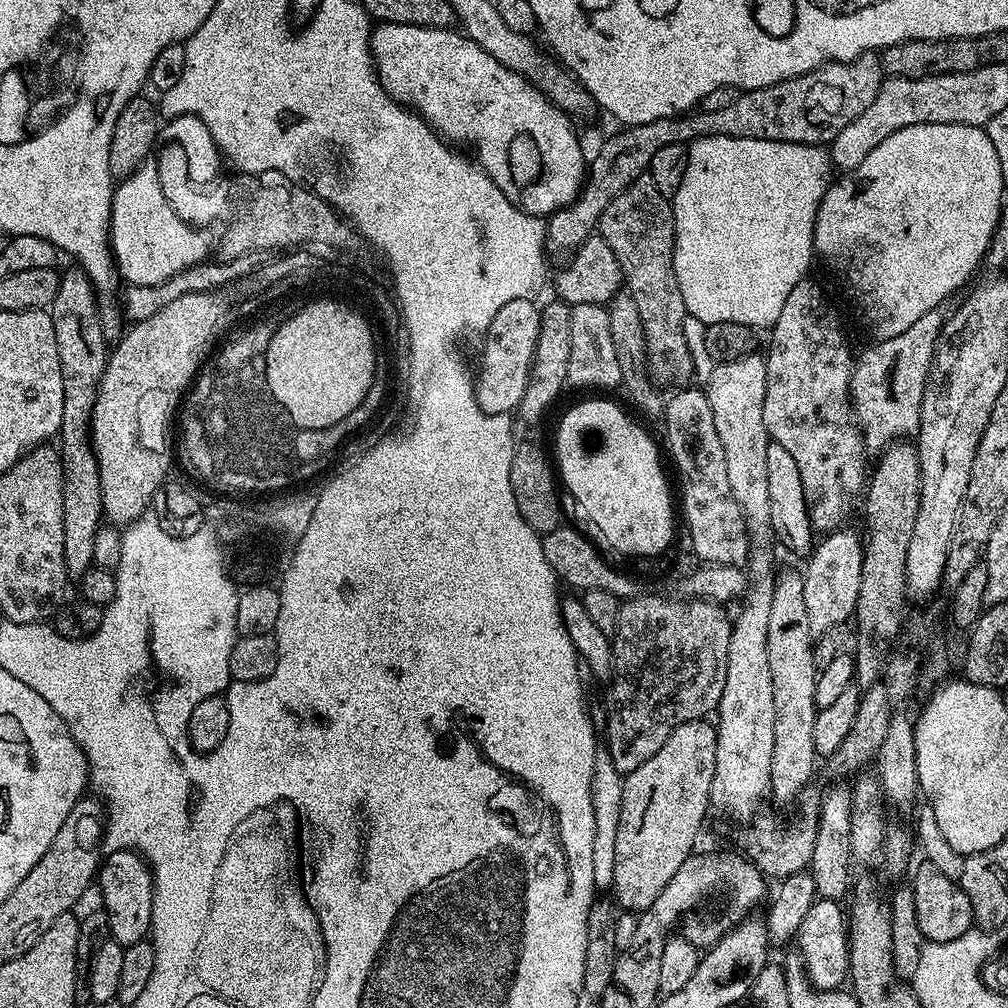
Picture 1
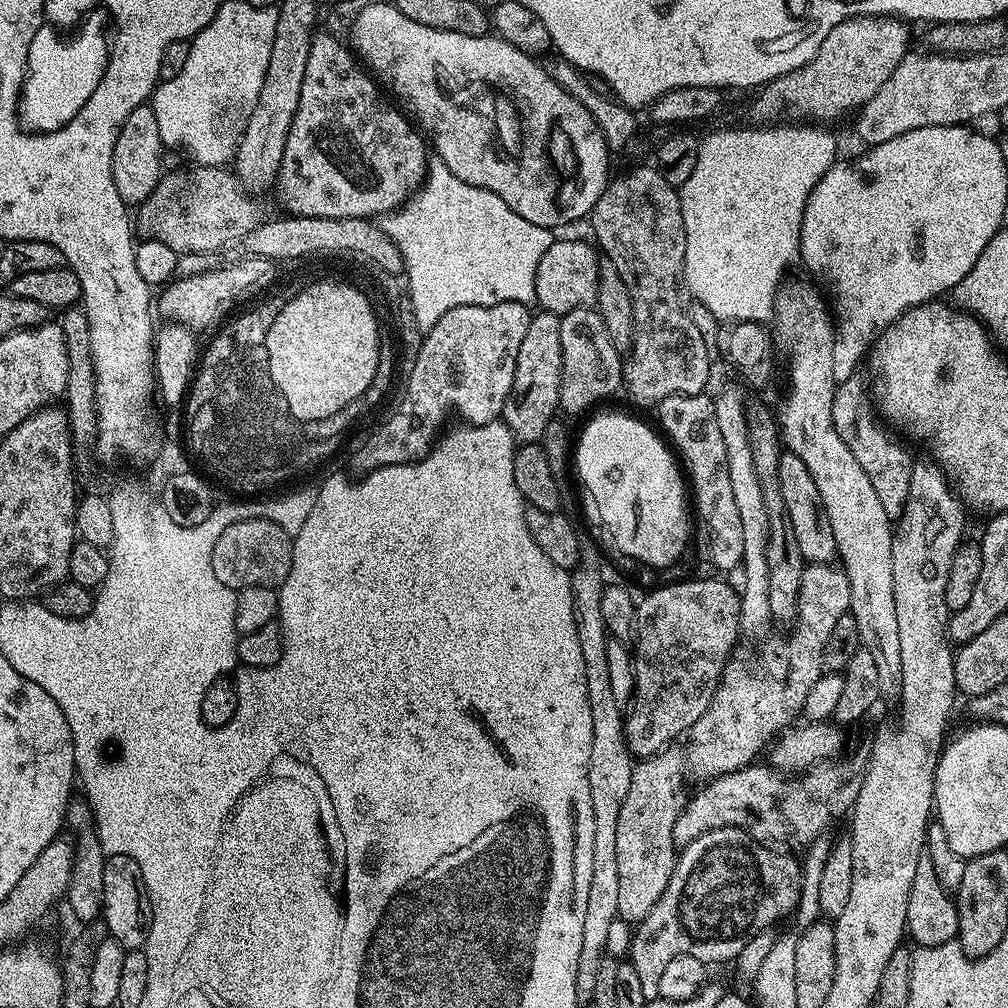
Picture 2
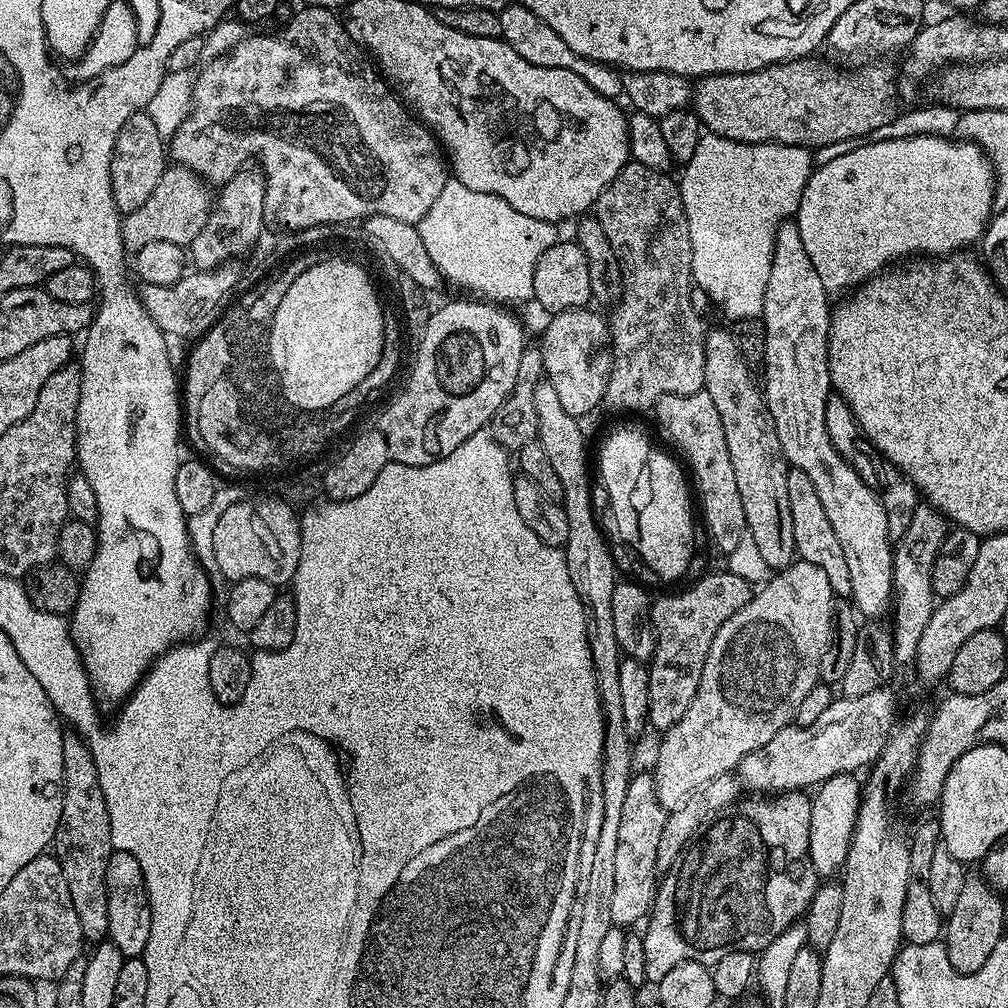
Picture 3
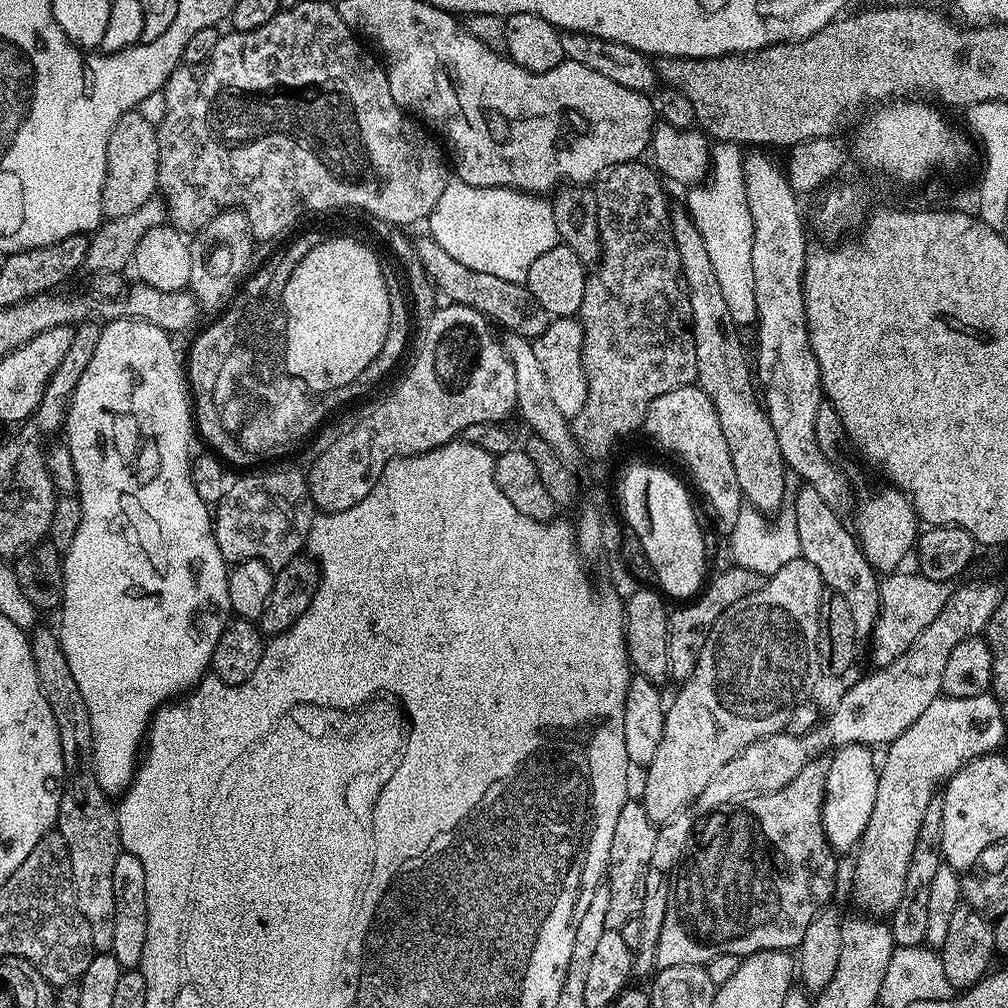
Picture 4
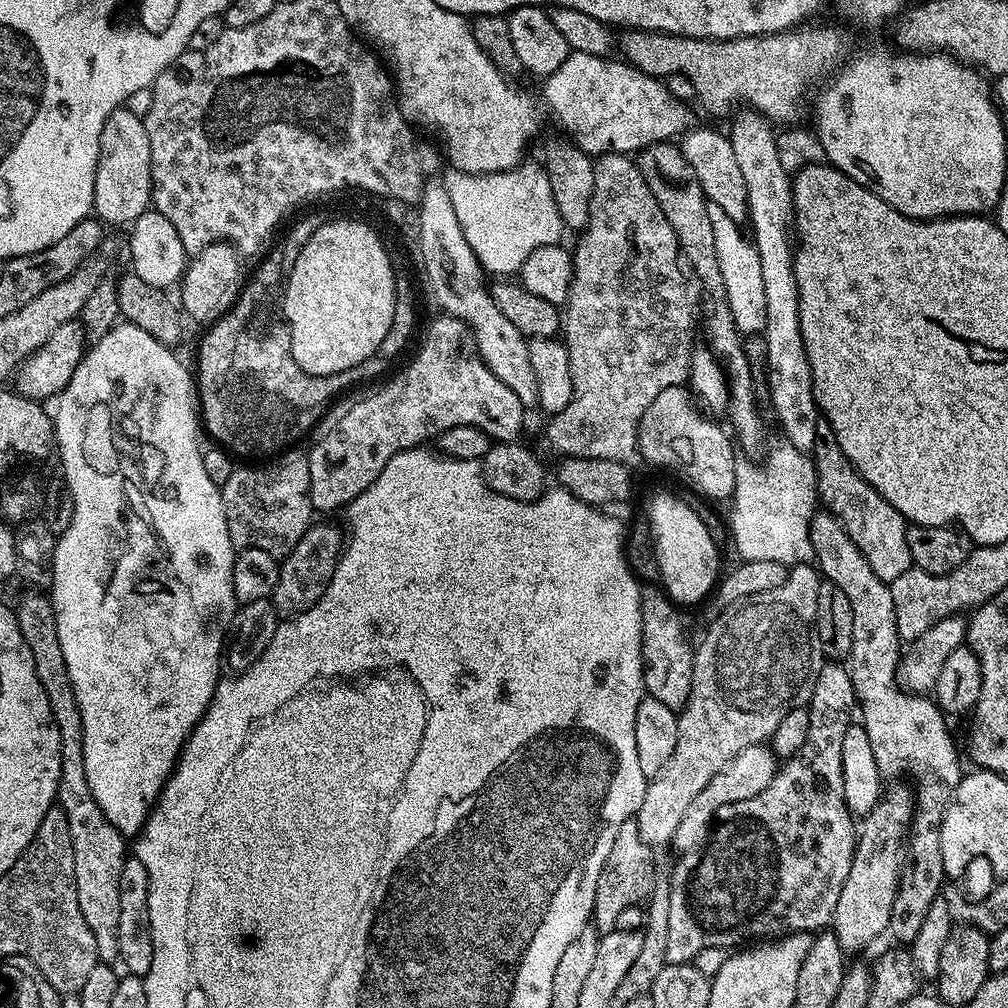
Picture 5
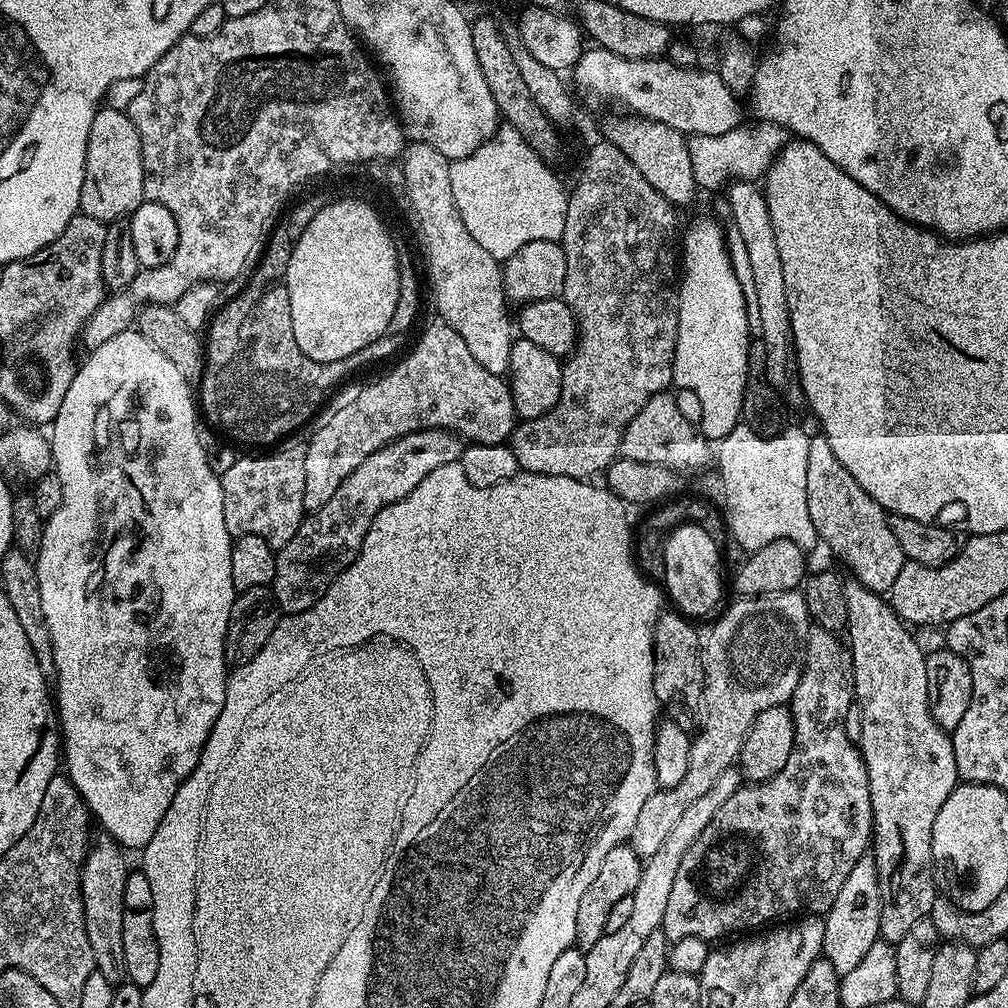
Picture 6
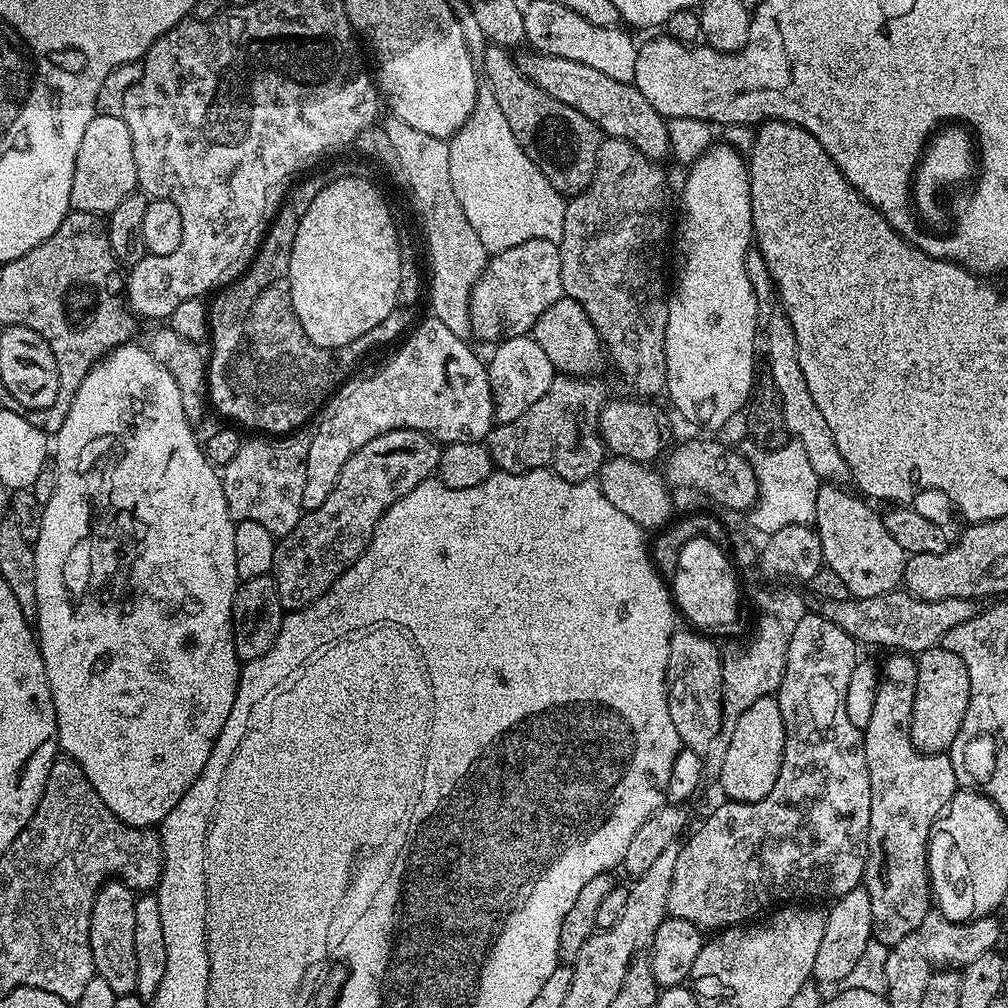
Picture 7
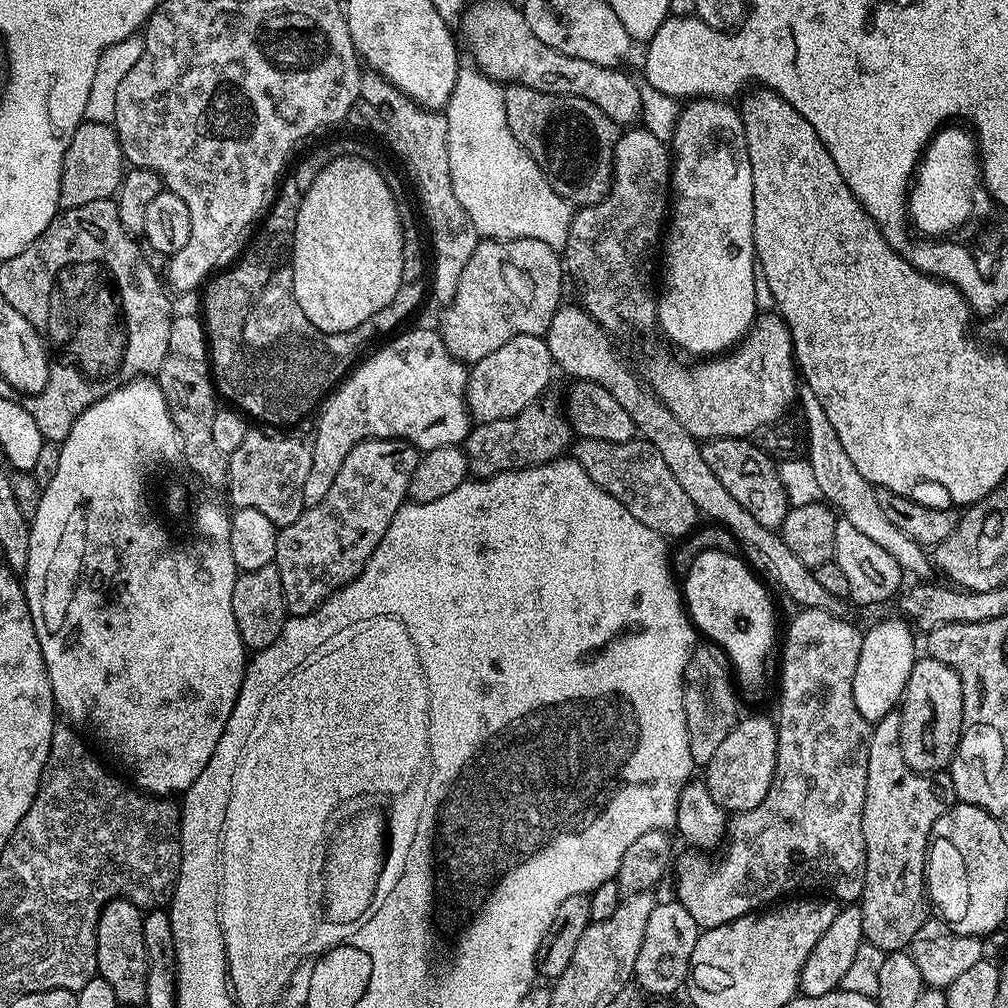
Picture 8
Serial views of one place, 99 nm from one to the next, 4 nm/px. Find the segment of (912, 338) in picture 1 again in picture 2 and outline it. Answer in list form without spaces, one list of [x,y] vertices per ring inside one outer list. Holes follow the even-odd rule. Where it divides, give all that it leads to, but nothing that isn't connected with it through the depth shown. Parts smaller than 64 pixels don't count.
[[[854,374],[846,378],[846,382],[836,385],[832,417],[834,430],[838,430],[842,442],[850,446],[850,454],[854,454],[854,458],[858,458],[862,465],[862,470],[866,470],[866,478],[870,478],[870,486],[874,486],[874,494],[878,494],[889,520],[899,520],[906,506],[906,494],[910,494],[910,474],[914,456],[891,436],[893,433],[878,419],[870,399],[870,384],[867,379],[864,381],[860,374]]]

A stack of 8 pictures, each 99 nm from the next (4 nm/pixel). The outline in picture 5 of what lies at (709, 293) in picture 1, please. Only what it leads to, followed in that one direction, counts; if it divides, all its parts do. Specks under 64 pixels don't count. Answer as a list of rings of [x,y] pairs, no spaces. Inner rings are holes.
[[[713,204],[708,205],[708,213],[710,214],[710,226],[714,226],[714,250],[718,254],[718,266],[722,266],[722,282],[726,286],[726,298],[730,302],[730,314],[734,314],[734,326],[743,335],[754,334],[755,332],[763,333],[764,327],[766,326],[766,290],[763,289],[762,283],[762,262],[758,262],[758,254],[756,253],[755,247],[747,235],[744,236],[740,233],[741,229],[732,221],[725,212],[722,211],[718,206]]]

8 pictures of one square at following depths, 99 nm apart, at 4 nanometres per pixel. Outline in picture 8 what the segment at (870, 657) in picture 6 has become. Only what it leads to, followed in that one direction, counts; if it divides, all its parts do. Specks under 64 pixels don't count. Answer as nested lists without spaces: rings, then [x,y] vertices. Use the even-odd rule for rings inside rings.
[[[892,711],[876,722],[866,762],[866,802],[862,806],[866,878],[858,906],[862,910],[865,941],[886,954],[905,951],[929,915],[926,903],[928,845],[934,822],[938,822],[946,808],[944,796],[932,780],[935,779],[931,775],[915,772],[906,758],[902,758],[899,711]]]

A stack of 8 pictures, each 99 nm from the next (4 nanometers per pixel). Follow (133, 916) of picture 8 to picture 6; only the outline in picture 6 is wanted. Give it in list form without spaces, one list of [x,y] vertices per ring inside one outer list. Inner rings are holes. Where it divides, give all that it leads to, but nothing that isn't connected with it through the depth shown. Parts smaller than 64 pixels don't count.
[[[103,838],[91,845],[88,857],[84,860],[80,875],[80,893],[84,903],[84,925],[86,938],[90,942],[90,950],[94,950],[96,971],[114,986],[125,983],[124,954],[122,952],[122,914],[124,903],[122,894],[126,894],[126,878],[130,865],[123,860],[122,849],[115,840]]]

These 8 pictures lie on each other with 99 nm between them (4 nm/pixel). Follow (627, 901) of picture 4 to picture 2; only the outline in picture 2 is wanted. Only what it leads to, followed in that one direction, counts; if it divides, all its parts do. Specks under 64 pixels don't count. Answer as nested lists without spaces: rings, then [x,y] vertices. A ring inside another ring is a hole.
[[[669,746],[663,752],[645,756],[633,767],[630,778],[630,790],[626,794],[626,802],[622,802],[622,810],[618,813],[618,917],[627,924],[636,926],[654,910],[658,898],[662,898],[662,890],[670,882],[674,874],[674,866],[678,849],[674,842],[674,822],[678,822],[680,811],[686,803],[684,792],[684,776],[686,777],[686,760],[676,746]]]

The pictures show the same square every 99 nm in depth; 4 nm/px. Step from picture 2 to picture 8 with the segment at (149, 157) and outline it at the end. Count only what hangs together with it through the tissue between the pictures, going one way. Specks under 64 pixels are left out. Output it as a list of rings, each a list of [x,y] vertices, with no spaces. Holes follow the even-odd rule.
[[[84,120],[74,130],[74,138],[70,138],[70,146],[62,162],[61,209],[86,206],[86,202],[113,199],[120,189],[120,180],[123,179],[125,171],[124,151],[115,127],[102,122]]]

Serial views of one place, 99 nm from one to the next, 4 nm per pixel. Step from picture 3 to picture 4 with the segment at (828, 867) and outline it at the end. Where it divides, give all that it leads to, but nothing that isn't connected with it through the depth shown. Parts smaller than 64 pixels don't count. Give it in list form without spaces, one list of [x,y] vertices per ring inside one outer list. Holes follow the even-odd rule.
[[[846,744],[837,749],[829,759],[827,770],[826,790],[823,804],[823,830],[827,836],[828,844],[838,854],[851,853],[858,845],[868,822],[871,811],[874,810],[875,795],[878,790],[877,778],[879,776],[878,762],[874,758],[873,749],[864,744]]]

